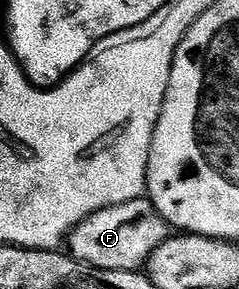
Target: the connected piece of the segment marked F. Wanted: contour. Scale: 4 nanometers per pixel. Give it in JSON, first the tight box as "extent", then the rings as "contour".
{"extent":[65,197,168,271],"contour":[[[142,197],[93,212],[76,224],[65,246],[70,257],[87,266],[102,270],[138,271],[146,267],[149,256],[168,236],[167,221],[159,215],[153,203]]]}

